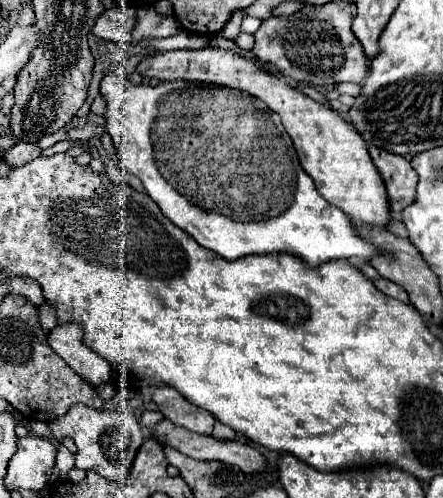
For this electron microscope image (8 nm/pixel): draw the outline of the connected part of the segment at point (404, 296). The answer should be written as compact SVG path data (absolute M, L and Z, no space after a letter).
M376 279L374 281L374 285L384 293L384 295L388 295L388 297L394 297L394 299L400 299L400 301L404 301L404 303L408 303L408 293L400 287L400 285L396 285L396 283L392 283L392 281L388 281L388 279Z

